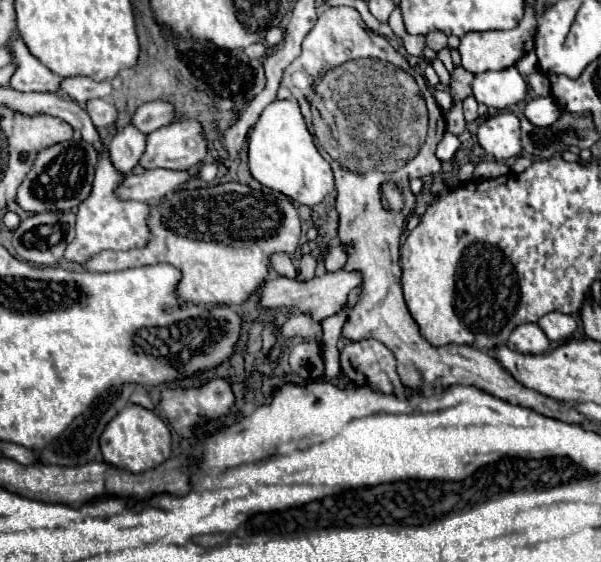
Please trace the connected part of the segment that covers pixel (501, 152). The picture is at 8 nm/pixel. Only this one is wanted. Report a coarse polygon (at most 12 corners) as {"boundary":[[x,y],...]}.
{"boundary":[[505,110],[477,132],[495,160],[521,154],[519,118]]}

